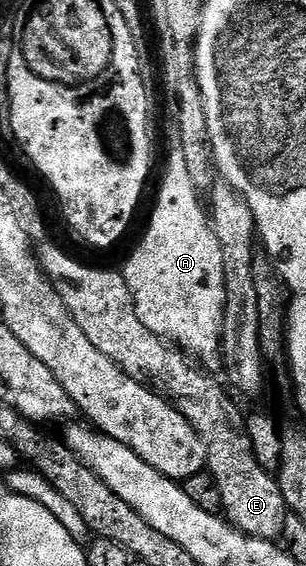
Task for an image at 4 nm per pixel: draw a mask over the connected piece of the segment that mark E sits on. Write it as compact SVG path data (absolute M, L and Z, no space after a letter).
M48 240L41 245L38 252L39 264L42 272L49 278L50 284L60 296L65 308L72 314L73 320L84 336L88 338L96 350L100 350L122 372L128 374L133 380L140 381L151 391L157 392L163 399L168 400L192 426L199 439L206 470L220 490L223 517L246 536L258 537L260 540L275 541L279 539L288 515L288 509L283 500L283 495L280 494L277 479L258 464L257 455L249 447L246 420L244 416L242 418L239 408L231 404L223 388L204 372L205 369L199 368L200 370L198 370L196 368L198 366L187 355L168 345L162 337L152 334L139 321L130 287L121 271L112 272L84 266L70 258L51 242Z

